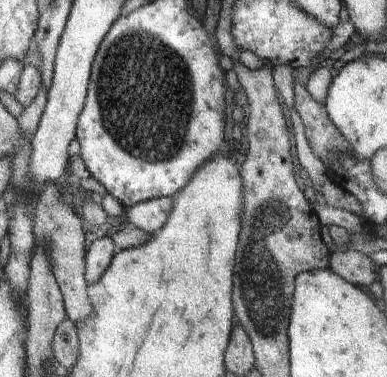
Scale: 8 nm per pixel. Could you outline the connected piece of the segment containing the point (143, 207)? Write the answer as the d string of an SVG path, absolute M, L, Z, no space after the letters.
M162 197L149 200L136 206L129 207L124 212L136 228L153 235L157 230L165 227L168 222L172 207L173 197Z

